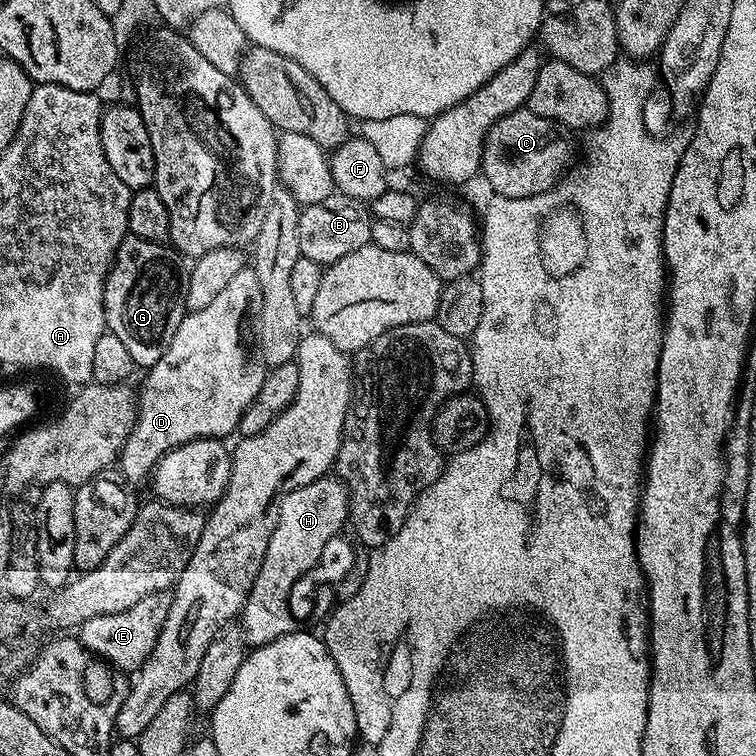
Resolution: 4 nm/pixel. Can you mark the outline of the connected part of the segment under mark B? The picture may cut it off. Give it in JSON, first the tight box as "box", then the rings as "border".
{"box":[298,194,374,266],"border":[[[333,194],[322,202],[305,204],[301,207],[298,218],[298,250],[302,256],[310,258],[310,262],[318,262],[321,266],[338,262],[338,258],[346,258],[346,254],[354,254],[354,250],[370,243],[373,219],[374,217],[366,207],[365,201],[356,200],[353,196]]]}

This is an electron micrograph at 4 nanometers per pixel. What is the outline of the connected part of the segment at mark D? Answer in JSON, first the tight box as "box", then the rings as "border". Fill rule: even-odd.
{"box":[118,266,265,481],"border":[[[246,266],[238,274],[234,274],[234,279],[222,289],[222,291],[214,297],[214,302],[210,302],[210,306],[204,307],[197,312],[188,312],[182,318],[182,322],[178,326],[178,330],[174,334],[174,338],[170,342],[170,346],[166,350],[166,354],[162,354],[162,358],[158,358],[158,362],[147,369],[144,385],[138,388],[138,403],[136,405],[136,415],[132,421],[132,433],[128,435],[128,440],[122,446],[118,457],[118,472],[125,481],[132,480],[147,481],[152,475],[152,470],[156,463],[166,455],[170,450],[174,450],[178,446],[182,446],[191,440],[210,440],[213,438],[228,438],[231,432],[235,433],[240,427],[240,419],[246,410],[246,406],[250,406],[250,402],[254,402],[254,394],[258,394],[258,390],[262,386],[265,378],[263,371],[259,372],[256,368],[248,365],[248,356],[244,353],[244,340],[240,337],[240,331],[244,328],[244,315],[248,312],[248,299],[259,297],[258,278],[256,277],[255,267]]]}

